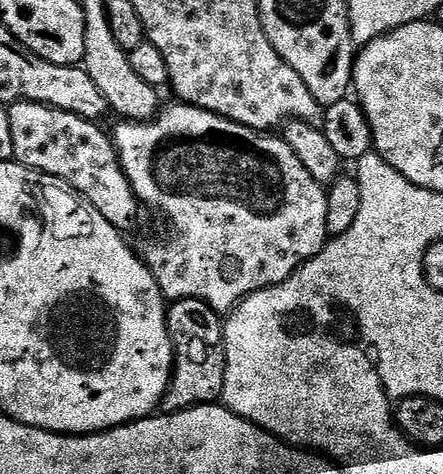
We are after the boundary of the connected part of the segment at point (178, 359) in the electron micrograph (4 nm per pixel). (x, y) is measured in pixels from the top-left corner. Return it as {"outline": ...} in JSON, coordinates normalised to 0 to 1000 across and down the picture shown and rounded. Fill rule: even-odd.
{"outline":[[[409,631],[384,637],[377,654],[377,696],[395,734],[395,774],[386,806],[368,835],[368,871],[406,871],[449,854],[488,852],[503,835],[512,743],[503,722],[506,671],[454,631]]]}

